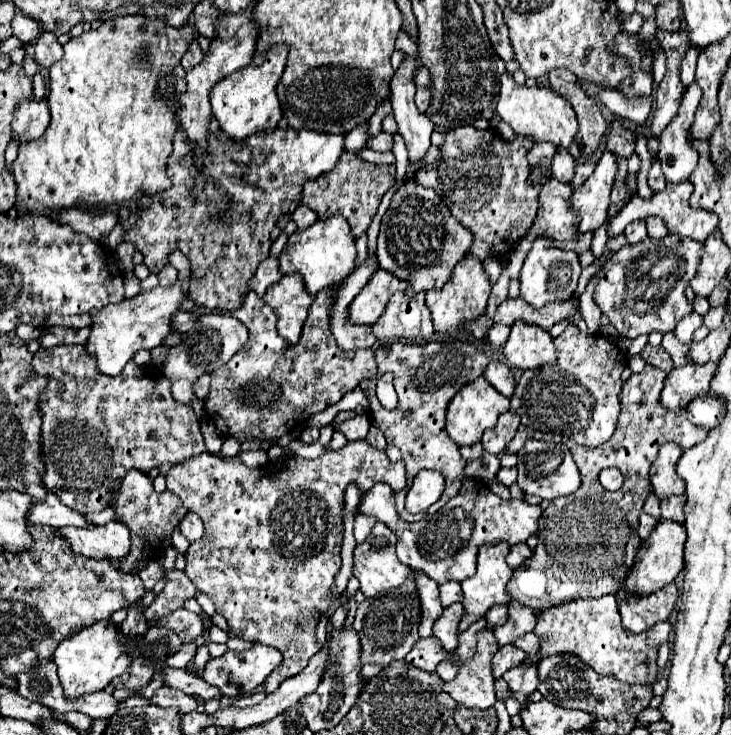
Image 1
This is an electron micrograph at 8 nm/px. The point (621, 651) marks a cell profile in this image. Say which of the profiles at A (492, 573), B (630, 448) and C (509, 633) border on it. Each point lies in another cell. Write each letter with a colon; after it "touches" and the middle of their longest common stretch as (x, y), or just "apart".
A: apart
B: touches (576, 599)
C: touches (535, 622)

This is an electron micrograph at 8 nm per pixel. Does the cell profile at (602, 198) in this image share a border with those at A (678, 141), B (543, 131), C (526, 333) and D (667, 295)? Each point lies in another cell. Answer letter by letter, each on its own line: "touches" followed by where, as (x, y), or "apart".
A: apart
B: apart
C: apart
D: apart

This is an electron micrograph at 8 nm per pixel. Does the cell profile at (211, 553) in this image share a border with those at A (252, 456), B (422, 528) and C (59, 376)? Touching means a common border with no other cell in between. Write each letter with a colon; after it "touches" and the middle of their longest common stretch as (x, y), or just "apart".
A: touches (251, 467)
B: touches (378, 483)
C: touches (190, 456)

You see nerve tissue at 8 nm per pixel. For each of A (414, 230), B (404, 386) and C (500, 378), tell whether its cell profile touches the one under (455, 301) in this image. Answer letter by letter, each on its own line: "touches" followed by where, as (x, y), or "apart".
A: touches (449, 276)
B: touches (447, 335)
C: apart

